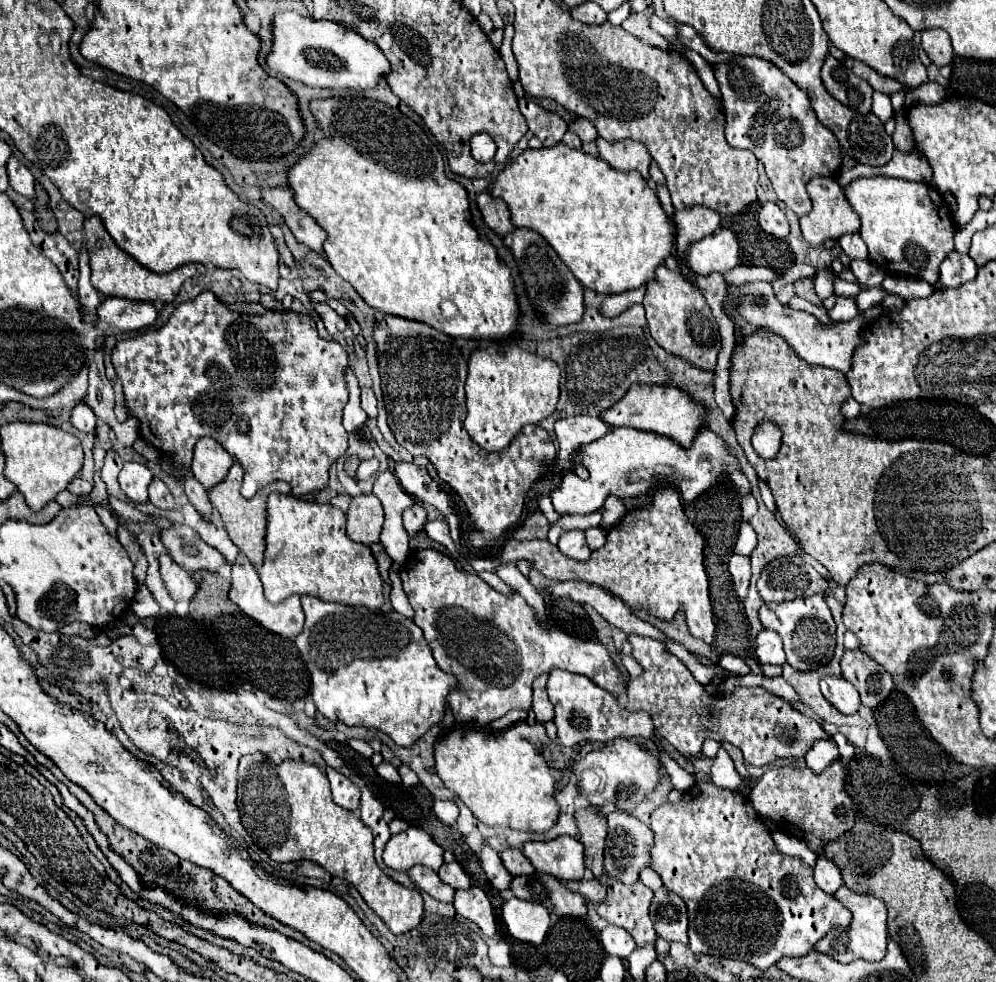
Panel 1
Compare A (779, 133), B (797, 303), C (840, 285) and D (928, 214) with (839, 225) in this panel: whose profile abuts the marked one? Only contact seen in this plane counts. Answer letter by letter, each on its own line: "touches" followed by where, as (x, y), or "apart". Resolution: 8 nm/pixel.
A: touches (809, 194)
B: apart
C: apart
D: touches (853, 209)

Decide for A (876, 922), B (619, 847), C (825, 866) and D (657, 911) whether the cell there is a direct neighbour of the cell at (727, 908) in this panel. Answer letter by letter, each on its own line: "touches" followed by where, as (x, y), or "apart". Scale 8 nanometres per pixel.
A: touches (837, 926)
B: touches (651, 845)
C: touches (818, 885)
D: touches (685, 907)

